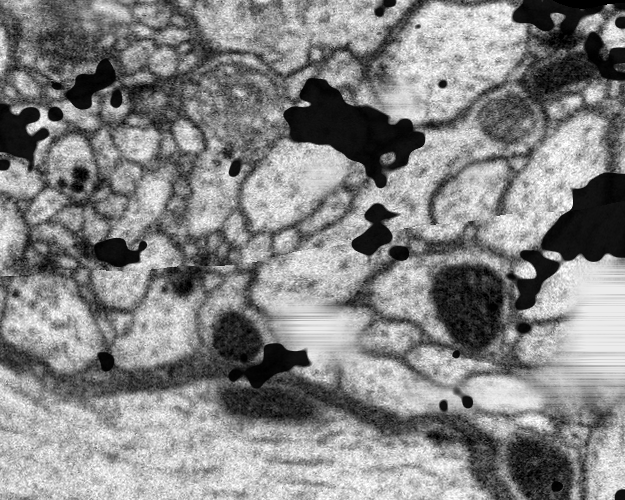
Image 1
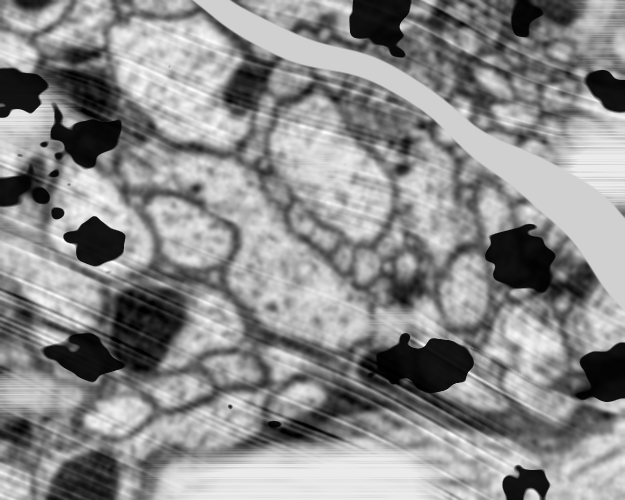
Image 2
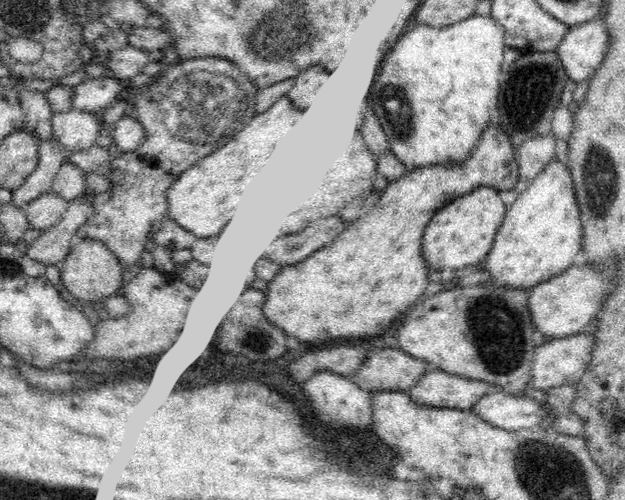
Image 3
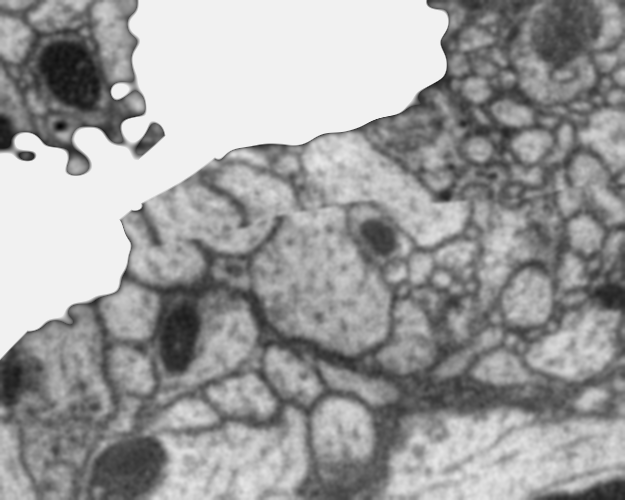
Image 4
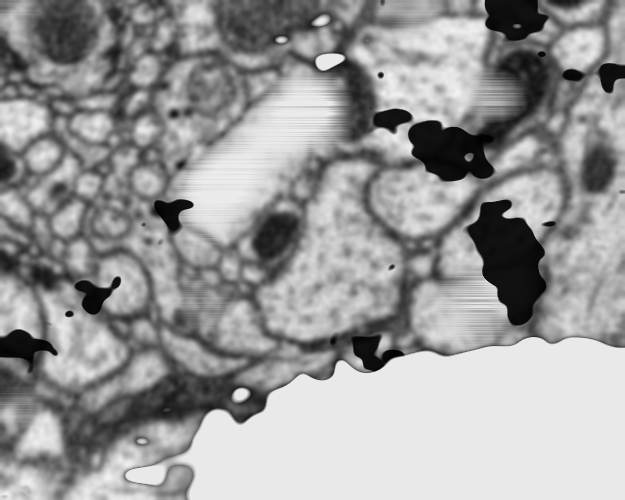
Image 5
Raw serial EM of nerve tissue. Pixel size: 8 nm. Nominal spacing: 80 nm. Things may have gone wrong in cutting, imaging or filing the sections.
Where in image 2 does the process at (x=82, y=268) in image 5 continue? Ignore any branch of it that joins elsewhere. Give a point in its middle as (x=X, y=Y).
(x=495, y=215)

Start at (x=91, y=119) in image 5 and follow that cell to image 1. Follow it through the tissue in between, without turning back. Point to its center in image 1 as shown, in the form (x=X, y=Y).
(x=139, y=145)

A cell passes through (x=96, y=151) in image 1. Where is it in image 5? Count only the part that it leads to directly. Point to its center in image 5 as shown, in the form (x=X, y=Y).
(x=52, y=190)

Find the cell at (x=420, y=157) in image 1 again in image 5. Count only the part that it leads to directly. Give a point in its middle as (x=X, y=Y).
(x=349, y=271)

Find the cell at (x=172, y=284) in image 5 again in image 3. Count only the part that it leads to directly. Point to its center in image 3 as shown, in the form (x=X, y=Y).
(x=123, y=216)

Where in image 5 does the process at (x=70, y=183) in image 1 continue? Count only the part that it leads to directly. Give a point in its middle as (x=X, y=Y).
(x=44, y=154)

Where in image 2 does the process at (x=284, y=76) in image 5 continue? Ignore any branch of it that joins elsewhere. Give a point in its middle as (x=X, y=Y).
(x=288, y=77)

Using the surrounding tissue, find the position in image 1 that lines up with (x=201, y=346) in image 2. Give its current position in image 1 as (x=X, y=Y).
(x=414, y=321)

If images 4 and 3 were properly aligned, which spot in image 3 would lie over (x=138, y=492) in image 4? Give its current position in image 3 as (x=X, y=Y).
(x=536, y=492)

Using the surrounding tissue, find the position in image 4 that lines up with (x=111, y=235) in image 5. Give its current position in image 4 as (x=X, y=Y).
(x=544, y=255)

